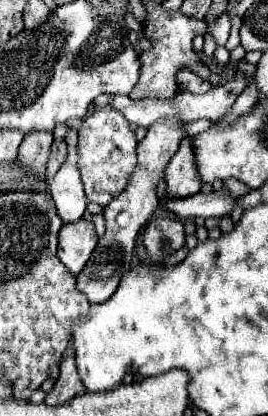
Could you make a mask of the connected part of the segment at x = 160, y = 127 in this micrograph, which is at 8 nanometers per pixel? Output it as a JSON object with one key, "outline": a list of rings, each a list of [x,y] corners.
{"outline":[[[178,117],[160,119],[152,127],[148,127],[146,137],[138,143],[138,149],[136,149],[138,165],[132,173],[132,179],[128,181],[128,187],[124,189],[124,193],[120,193],[120,197],[116,197],[116,201],[112,201],[104,209],[106,235],[98,241],[98,245],[92,253],[92,259],[88,261],[88,265],[84,267],[84,271],[80,273],[78,283],[76,283],[78,291],[84,293],[90,303],[108,301],[114,295],[114,291],[118,289],[118,283],[120,283],[122,275],[128,273],[128,269],[132,265],[136,235],[148,223],[148,219],[152,217],[152,213],[160,205],[160,199],[156,195],[156,185],[164,177],[170,159],[180,149],[180,143],[188,137],[188,133],[182,125],[184,125],[184,121],[178,119]]]}

